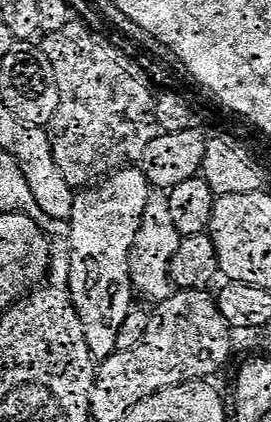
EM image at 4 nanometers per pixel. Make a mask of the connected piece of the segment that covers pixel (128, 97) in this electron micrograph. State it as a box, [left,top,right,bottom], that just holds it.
[41,25,161,189]

